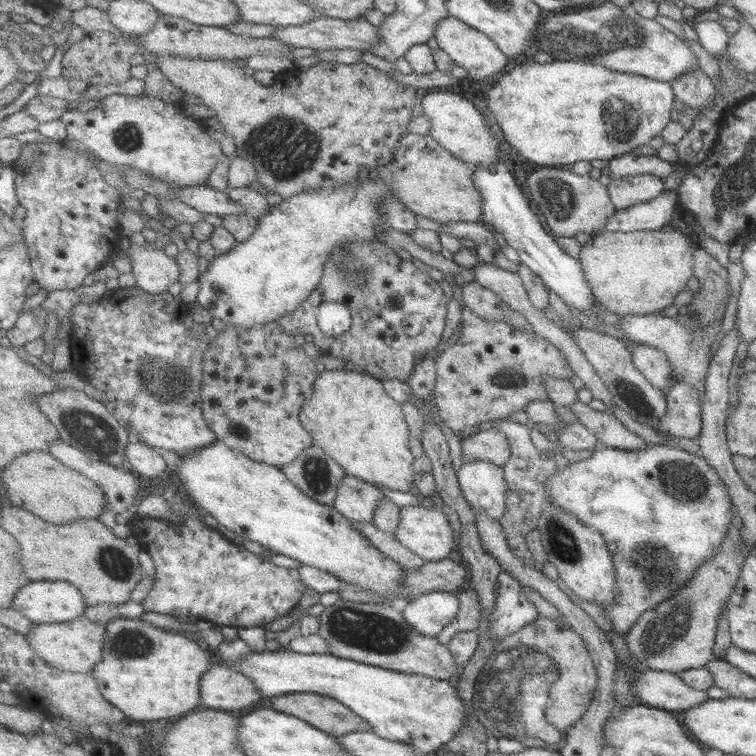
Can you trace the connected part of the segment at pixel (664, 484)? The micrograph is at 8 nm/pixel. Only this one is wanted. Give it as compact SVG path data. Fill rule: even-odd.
M661 442L649 443L646 447L635 450L621 450L600 445L592 452L592 456L585 460L579 460L576 463L569 463L563 470L557 470L557 473L550 478L548 482L547 494L551 502L567 512L567 514L575 515L577 520L587 526L593 526L597 532L603 532L603 538L607 536L607 544L611 544L609 548L613 567L615 568L615 584L614 592L617 595L610 605L603 605L602 610L605 618L610 621L611 631L618 635L626 634L632 624L641 616L642 612L655 608L663 600L667 600L676 590L679 590L695 573L695 569L699 565L705 563L707 559L717 555L719 545L726 537L727 531L731 528L731 511L733 510L731 500L727 496L727 487L718 472L709 466L709 463L697 453L690 454L677 446L662 445Z

